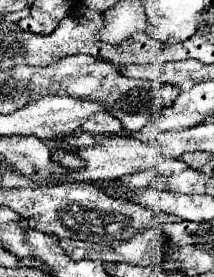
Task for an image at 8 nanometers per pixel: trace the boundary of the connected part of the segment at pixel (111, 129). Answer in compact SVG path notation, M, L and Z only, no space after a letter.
M108 112L92 114L92 118L88 118L88 122L84 122L80 128L90 134L118 134L123 130L121 122Z

